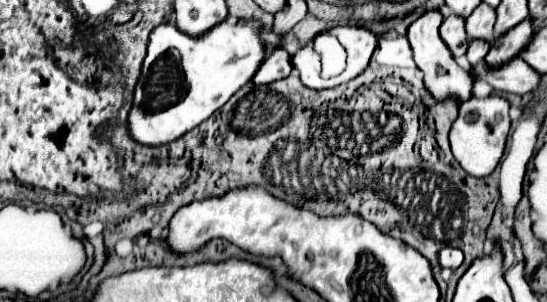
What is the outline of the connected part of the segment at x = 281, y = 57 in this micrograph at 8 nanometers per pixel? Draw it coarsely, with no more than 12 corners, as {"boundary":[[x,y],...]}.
{"boundary":[[276,48],[260,66],[254,84],[272,84],[292,72],[292,56]]}

